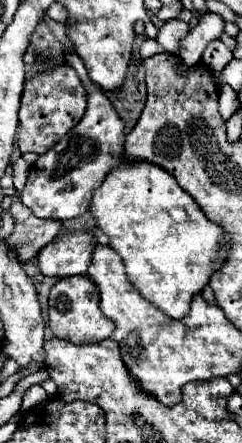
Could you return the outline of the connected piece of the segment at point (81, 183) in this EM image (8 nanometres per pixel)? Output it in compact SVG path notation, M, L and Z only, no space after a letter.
M65 47L65 61L77 71L85 91L87 91L87 109L83 121L79 121L49 153L39 155L39 159L31 165L29 179L25 189L21 191L21 203L25 203L35 217L39 219L73 219L83 215L91 205L91 195L101 185L113 167L119 165L125 143L125 121L117 115L111 101L105 93L87 77L85 65L73 47Z

